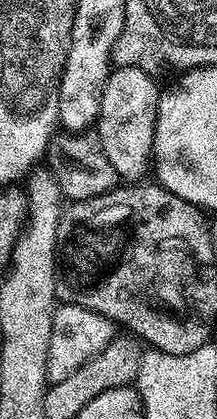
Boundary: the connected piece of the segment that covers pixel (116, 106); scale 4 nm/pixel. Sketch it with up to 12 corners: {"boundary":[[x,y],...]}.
{"boundary":[[119,67],[94,130],[124,181],[149,174],[162,94]]}

